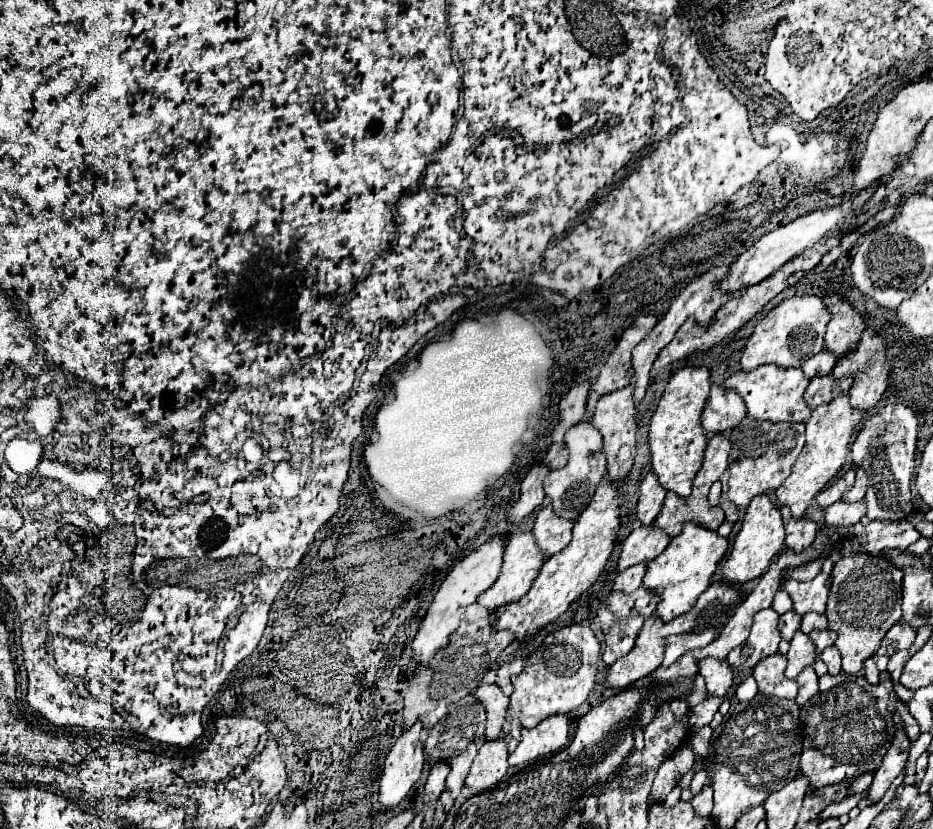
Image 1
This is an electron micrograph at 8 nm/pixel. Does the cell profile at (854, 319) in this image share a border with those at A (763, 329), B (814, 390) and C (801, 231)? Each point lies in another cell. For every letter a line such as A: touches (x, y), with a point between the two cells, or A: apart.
A: touches (825, 326)
B: apart
C: apart

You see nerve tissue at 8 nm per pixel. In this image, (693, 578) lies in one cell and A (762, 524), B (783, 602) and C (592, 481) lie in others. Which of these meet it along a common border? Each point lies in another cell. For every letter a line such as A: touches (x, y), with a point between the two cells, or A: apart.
A: touches (725, 554)
B: apart
C: apart

